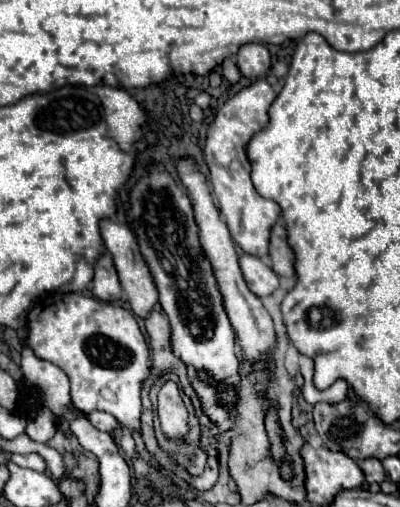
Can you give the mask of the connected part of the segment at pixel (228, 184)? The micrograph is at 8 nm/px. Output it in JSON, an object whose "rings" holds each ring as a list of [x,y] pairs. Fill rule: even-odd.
{"rings":[[[259,79],[249,87],[243,87],[217,111],[215,121],[209,127],[207,143],[203,149],[203,157],[213,181],[213,193],[217,201],[221,201],[219,211],[227,221],[233,241],[237,241],[237,245],[245,253],[259,257],[269,255],[269,233],[275,221],[281,217],[281,207],[275,201],[265,199],[255,191],[251,183],[251,163],[247,157],[247,145],[255,133],[267,127],[269,107],[275,101],[275,97],[277,93],[265,79]]]}

